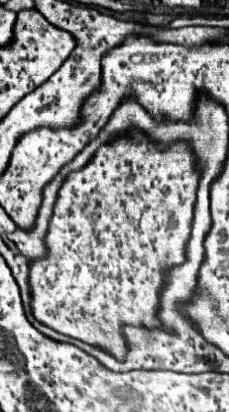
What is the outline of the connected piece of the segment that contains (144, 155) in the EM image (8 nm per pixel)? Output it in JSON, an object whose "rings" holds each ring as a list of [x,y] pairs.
{"rings":[[[133,134],[127,140],[99,148],[89,166],[71,172],[59,190],[45,238],[49,254],[31,264],[33,316],[61,334],[101,346],[117,360],[125,358],[127,346],[121,334],[125,324],[159,326],[155,318],[159,290],[165,280],[165,268],[185,260],[185,238],[191,232],[197,182],[199,170],[195,168],[195,158],[187,144],[163,148],[151,144],[141,134]]]}

